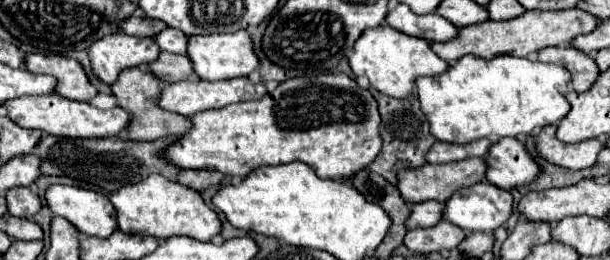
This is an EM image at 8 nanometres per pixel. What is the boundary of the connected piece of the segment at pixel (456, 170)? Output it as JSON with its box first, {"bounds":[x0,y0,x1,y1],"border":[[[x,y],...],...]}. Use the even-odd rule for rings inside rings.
{"bounds":[397,157,485,203],"border":[[[471,157],[471,159],[461,159],[461,161],[453,161],[453,163],[445,163],[445,165],[421,165],[417,169],[403,169],[397,175],[397,189],[401,193],[403,199],[407,199],[407,203],[421,203],[421,201],[447,201],[451,197],[453,191],[457,191],[459,187],[469,187],[475,185],[479,181],[483,181],[485,177],[485,159],[481,157]]]}

